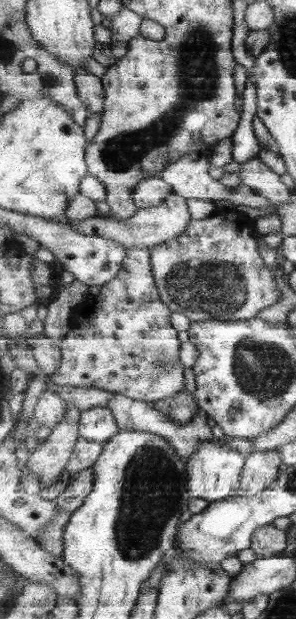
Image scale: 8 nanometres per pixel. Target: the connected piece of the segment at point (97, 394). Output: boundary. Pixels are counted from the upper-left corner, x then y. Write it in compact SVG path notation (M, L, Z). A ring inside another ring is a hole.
M53 378L47 380L47 389L57 391L67 400L68 405L75 403L81 411L85 412L97 407L109 407L113 393L108 390L93 387L59 386Z

